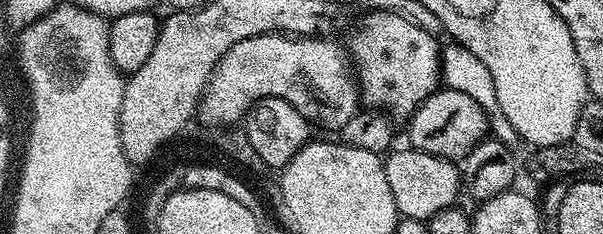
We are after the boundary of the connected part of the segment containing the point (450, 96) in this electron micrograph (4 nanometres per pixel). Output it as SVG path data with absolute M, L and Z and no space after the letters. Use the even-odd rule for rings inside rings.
M440 87L429 94L416 107L406 125L407 137L411 140L408 141L410 148L456 163L462 162L469 151L473 151L473 147L484 141L489 133L487 113L483 108L462 91L453 91L446 87Z

